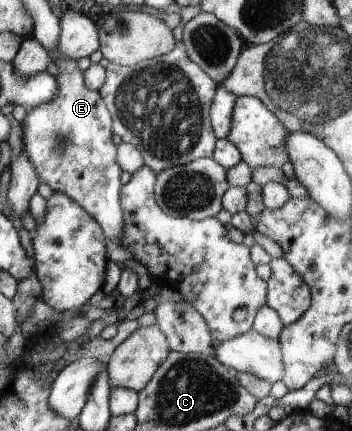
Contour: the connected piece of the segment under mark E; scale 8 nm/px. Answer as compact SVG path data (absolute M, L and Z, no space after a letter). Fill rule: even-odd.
M60 55L59 57L53 58L54 64L58 66L58 74L55 76L58 88L56 94L52 97L52 100L48 102L39 104L35 106L28 114L25 116L23 122L23 151L26 153L26 156L32 161L34 170L38 175L40 184L48 184L54 193L62 193L63 195L68 195L74 202L77 202L88 211L95 219L97 219L98 224L102 227L102 230L105 231L106 238L112 239L114 242L117 242L118 239L122 238L122 233L124 230L124 217L120 204L121 197L121 188L122 182L120 182L120 174L122 174L122 168L117 163L117 146L112 142L112 115L110 114L109 107L106 106L102 94L98 91L94 91L90 88L84 77L84 72L78 67L78 61L76 59L71 59L70 57L65 57Z

